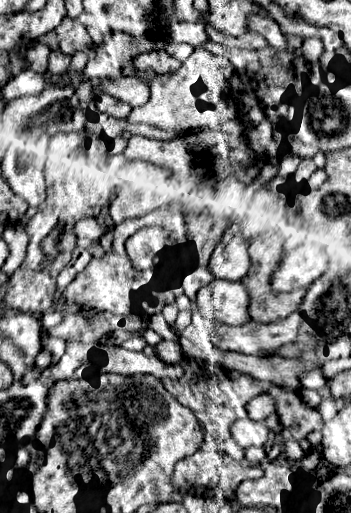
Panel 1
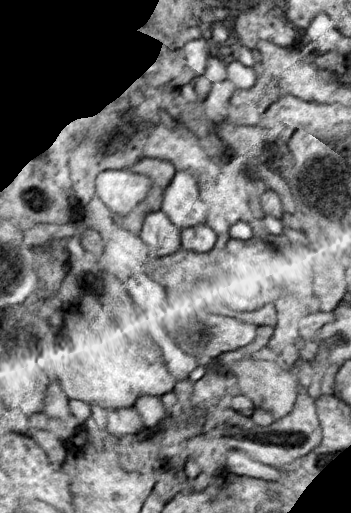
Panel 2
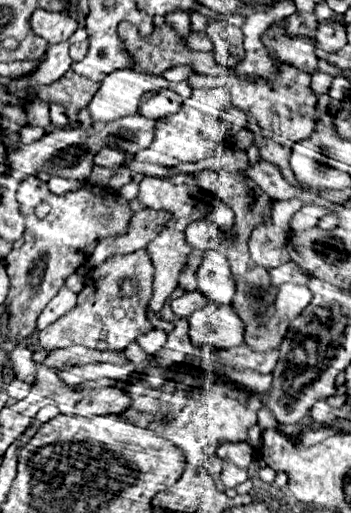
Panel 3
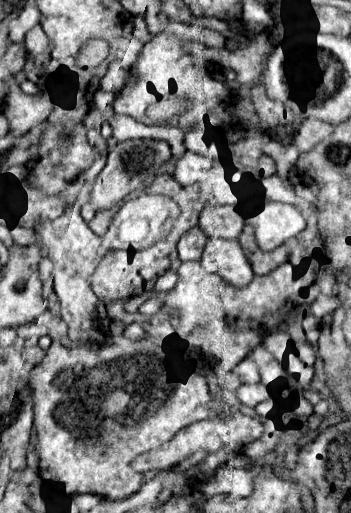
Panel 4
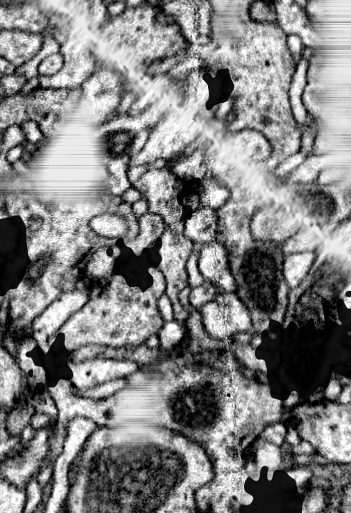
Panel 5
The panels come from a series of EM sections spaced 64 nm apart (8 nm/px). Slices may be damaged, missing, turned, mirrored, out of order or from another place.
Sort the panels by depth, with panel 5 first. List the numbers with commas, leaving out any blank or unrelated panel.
5, 3, 1, 2, 4

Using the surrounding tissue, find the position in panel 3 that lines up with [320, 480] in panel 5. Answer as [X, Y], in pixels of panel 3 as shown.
[278, 510]

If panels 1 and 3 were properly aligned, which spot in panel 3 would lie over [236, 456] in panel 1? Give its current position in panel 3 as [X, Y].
[220, 481]

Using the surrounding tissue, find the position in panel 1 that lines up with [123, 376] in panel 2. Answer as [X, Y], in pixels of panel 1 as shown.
[173, 104]

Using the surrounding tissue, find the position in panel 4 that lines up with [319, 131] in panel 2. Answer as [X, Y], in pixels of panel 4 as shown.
[156, 416]

